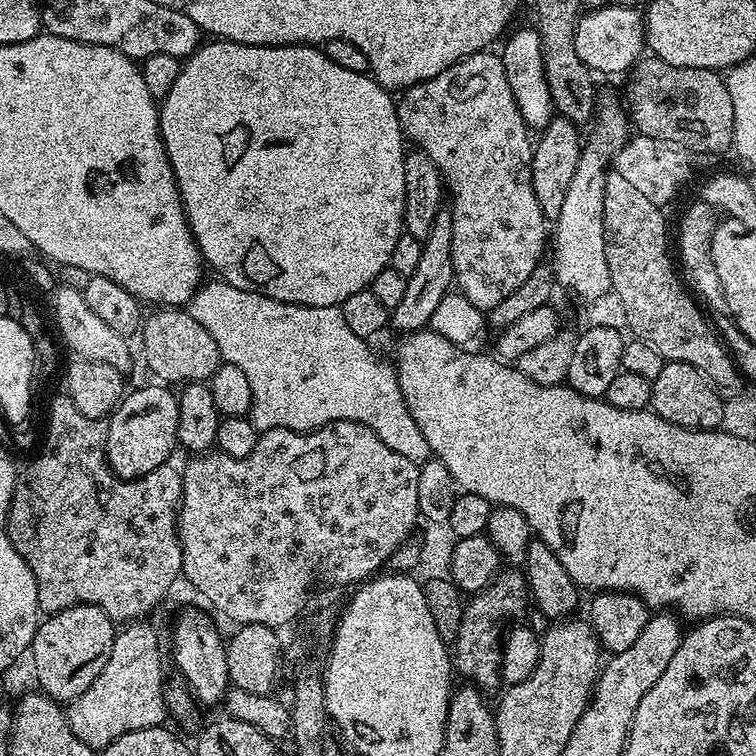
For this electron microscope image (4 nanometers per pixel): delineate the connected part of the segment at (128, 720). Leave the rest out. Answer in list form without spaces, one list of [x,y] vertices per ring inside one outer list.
[[[148,622],[125,623],[116,633],[114,650],[110,650],[110,659],[107,660],[102,674],[94,678],[90,690],[82,690],[82,694],[78,694],[78,698],[67,705],[70,730],[74,730],[74,734],[82,742],[86,742],[86,746],[103,750],[110,746],[110,742],[122,738],[122,734],[130,734],[130,730],[161,727],[168,716],[168,708],[164,704],[164,654],[166,658],[166,652],[160,649],[160,636]]]

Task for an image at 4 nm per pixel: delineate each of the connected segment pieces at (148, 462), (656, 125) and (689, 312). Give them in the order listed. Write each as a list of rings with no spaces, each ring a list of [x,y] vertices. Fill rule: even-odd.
[[[151,382],[145,388],[136,388],[127,393],[121,400],[116,411],[107,417],[108,434],[106,436],[106,458],[112,473],[121,480],[137,480],[139,476],[150,474],[150,470],[165,467],[172,456],[172,451],[177,451],[178,441],[178,414],[180,413],[180,401],[177,393],[171,387],[160,382]]]
[[[648,54],[637,60],[636,65],[627,73],[626,79],[628,85],[624,88],[623,99],[626,101],[631,127],[639,135],[681,144],[694,154],[724,152],[733,147],[734,102],[730,102],[728,81],[719,71],[710,68],[670,66],[670,62],[662,62],[662,58]]]
[[[614,170],[609,171],[606,178],[606,194],[602,198],[606,262],[610,266],[612,292],[620,299],[624,320],[632,331],[631,335],[635,339],[646,342],[646,346],[654,346],[654,350],[662,354],[665,362],[670,360],[686,362],[697,368],[712,383],[713,388],[721,393],[739,393],[742,373],[724,341],[720,339],[720,333],[716,331],[713,321],[704,317],[705,309],[697,303],[693,293],[686,287],[674,263],[673,253],[672,256],[668,253],[668,224],[660,212],[663,212],[661,205],[650,202],[650,198],[645,198],[628,179],[622,178],[622,174]]]

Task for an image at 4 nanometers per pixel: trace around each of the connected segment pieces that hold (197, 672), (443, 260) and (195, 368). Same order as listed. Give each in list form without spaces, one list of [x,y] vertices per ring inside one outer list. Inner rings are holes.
[[[188,608],[176,616],[176,633],[172,636],[172,650],[176,664],[180,667],[183,683],[189,692],[196,697],[197,705],[216,704],[228,695],[230,681],[226,666],[226,640],[216,629],[216,624],[204,612]]]
[[[441,210],[434,218],[434,226],[430,226],[430,234],[422,241],[421,258],[415,271],[410,274],[406,282],[406,294],[402,297],[402,302],[398,302],[396,308],[391,309],[390,324],[394,329],[397,328],[397,333],[407,334],[409,332],[418,332],[427,329],[432,323],[432,317],[441,311],[440,303],[444,300],[444,295],[448,292],[448,287],[451,289],[454,284],[452,274],[452,255],[450,254],[450,242],[452,241],[452,214],[451,211]]]
[[[164,306],[152,317],[143,321],[138,333],[140,348],[144,351],[144,364],[153,372],[157,381],[168,386],[183,386],[193,382],[207,382],[221,364],[218,342],[202,330],[199,322],[180,306]]]

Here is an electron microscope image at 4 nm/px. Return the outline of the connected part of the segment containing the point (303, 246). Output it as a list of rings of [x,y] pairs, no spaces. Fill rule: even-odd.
[[[219,38],[201,43],[200,47],[187,57],[180,65],[178,79],[174,81],[174,86],[170,89],[170,94],[159,105],[160,109],[160,137],[164,143],[164,149],[168,155],[170,166],[174,170],[176,185],[180,191],[180,201],[184,204],[184,213],[188,219],[188,225],[192,231],[192,236],[200,248],[200,255],[204,257],[205,265],[212,268],[217,277],[223,280],[225,284],[234,286],[238,290],[247,292],[260,292],[264,296],[269,296],[275,300],[281,300],[287,304],[301,304],[311,308],[321,308],[322,306],[339,306],[350,298],[350,294],[358,294],[363,288],[369,287],[382,274],[382,270],[389,267],[391,255],[394,254],[395,243],[398,242],[401,233],[404,232],[404,199],[406,198],[406,170],[404,169],[404,157],[406,155],[406,137],[404,131],[400,128],[398,114],[396,113],[396,100],[389,89],[384,88],[368,72],[355,72],[346,70],[338,66],[338,62],[330,62],[326,54],[319,47],[311,44],[239,44],[233,40],[222,40]]]

